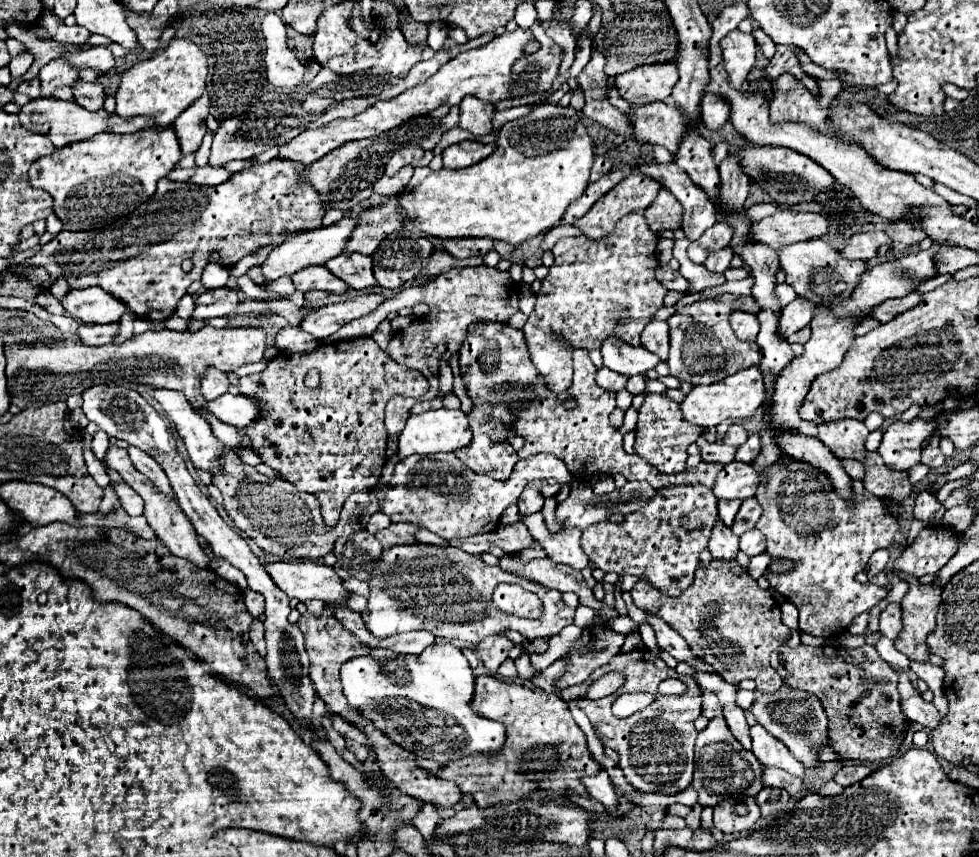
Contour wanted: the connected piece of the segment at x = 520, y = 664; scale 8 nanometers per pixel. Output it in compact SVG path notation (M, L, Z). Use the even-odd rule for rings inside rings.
M524 652L520 658L516 658L514 664L516 664L516 668L518 668L518 676L520 676L520 678L532 678L534 670L532 670L532 664L530 664L530 656L528 656L526 652Z

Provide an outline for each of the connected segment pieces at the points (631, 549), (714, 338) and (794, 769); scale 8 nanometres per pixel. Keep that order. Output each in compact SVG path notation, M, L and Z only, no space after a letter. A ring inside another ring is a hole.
M684 484L676 490L660 488L640 510L624 516L620 524L602 520L582 532L580 546L584 554L604 572L618 576L632 574L648 580L666 596L680 596L694 580L700 566L700 552L708 546L712 524L718 520L718 498L702 484Z
M722 294L718 298L710 298L710 300L684 306L672 318L668 318L670 354L666 362L674 378L690 382L692 386L714 384L714 382L724 380L730 374L736 374L744 368L760 364L760 346L756 342L740 342L730 330L728 316L736 310L758 312L760 308L752 296Z
M754 724L750 728L752 736L752 752L764 766L776 766L782 768L794 776L804 776L804 766L784 748L780 740L776 740L772 734L768 734L760 724Z

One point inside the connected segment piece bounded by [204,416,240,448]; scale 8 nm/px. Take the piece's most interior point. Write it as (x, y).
(228, 434)

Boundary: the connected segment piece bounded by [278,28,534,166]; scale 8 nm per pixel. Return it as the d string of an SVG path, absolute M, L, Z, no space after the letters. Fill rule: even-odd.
M518 28L516 32L504 32L502 36L494 38L490 44L486 44L478 50L468 50L468 52L458 54L454 60L444 64L426 82L402 92L400 96L396 96L392 100L378 102L378 104L366 108L364 112L360 112L352 118L340 118L340 120L334 120L322 128L300 132L294 140L280 146L278 158L280 160L294 160L294 162L300 162L302 166L308 166L308 164L316 162L318 158L326 156L328 152L336 150L338 146L342 146L346 142L372 138L380 132L390 132L392 128L398 128L400 124L414 120L416 116L428 116L432 110L436 110L442 104L458 106L464 96L476 96L476 98L492 102L492 104L498 100L504 100L504 98L508 98L512 84L514 84L514 76L512 76L510 68L518 58L522 58L522 54L524 54L522 46L526 42L530 42L532 38L534 38L532 32L522 30L522 28Z

